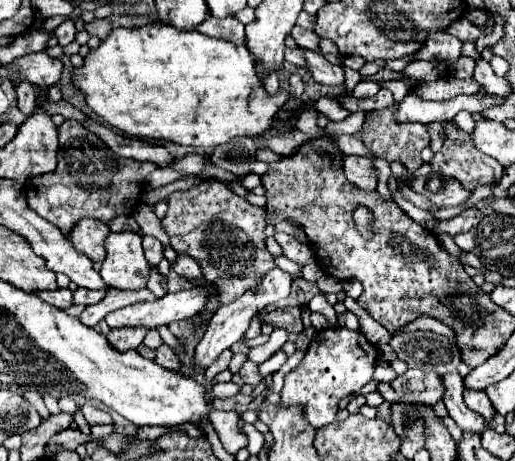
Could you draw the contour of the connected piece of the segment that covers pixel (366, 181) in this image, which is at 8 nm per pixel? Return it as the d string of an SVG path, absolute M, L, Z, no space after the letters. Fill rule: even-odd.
M345 156L345 176L351 184L363 190L375 190L377 176L375 176L375 164L369 158L363 156Z

